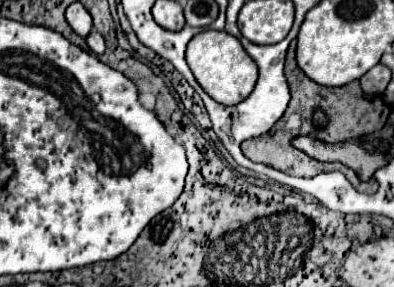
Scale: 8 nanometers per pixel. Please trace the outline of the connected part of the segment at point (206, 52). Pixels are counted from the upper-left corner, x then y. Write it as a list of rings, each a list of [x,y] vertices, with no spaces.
[[[202,31],[198,33],[186,49],[186,61],[200,83],[200,87],[218,103],[222,105],[236,105],[244,101],[256,85],[258,67],[244,51],[240,41],[226,31]]]

